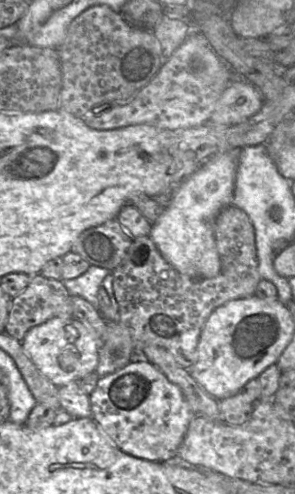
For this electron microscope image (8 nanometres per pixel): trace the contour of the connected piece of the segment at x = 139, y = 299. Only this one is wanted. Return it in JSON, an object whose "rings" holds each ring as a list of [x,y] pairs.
{"rings":[[[235,205],[223,208],[215,220],[215,242],[221,260],[219,274],[210,279],[196,279],[181,274],[171,266],[163,258],[149,235],[133,239],[122,263],[111,273],[113,290],[119,305],[119,321],[129,331],[134,345],[135,358],[143,358],[142,350],[146,345],[156,344],[167,349],[176,362],[188,370],[196,361],[199,336],[212,311],[231,300],[255,294],[262,277],[258,272],[255,231],[248,215]]]}

